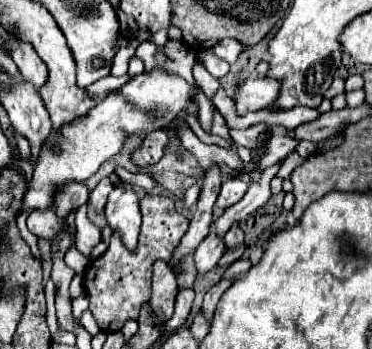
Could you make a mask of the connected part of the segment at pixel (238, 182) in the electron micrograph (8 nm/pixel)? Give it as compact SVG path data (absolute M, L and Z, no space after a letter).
M230 179L228 183L222 185L220 195L218 195L218 199L216 199L216 207L218 207L218 209L228 209L228 207L232 207L234 203L238 203L238 201L244 197L246 189L248 189L248 181L246 181L246 179Z

